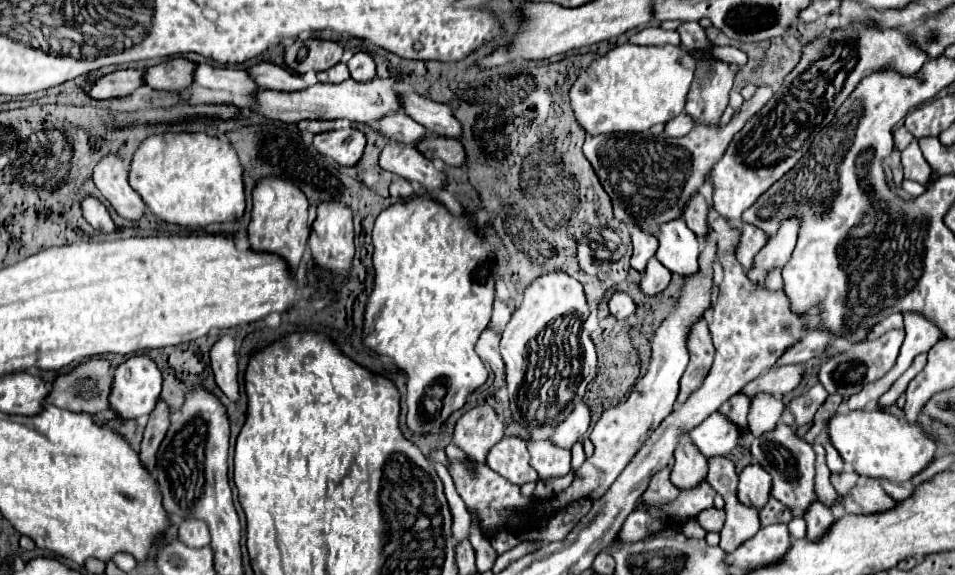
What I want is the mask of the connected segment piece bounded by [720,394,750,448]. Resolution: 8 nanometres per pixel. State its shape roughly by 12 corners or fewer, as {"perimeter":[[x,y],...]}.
{"perimeter":[[736,394],[720,408],[730,422],[740,428],[744,448],[748,448],[750,400]]}

